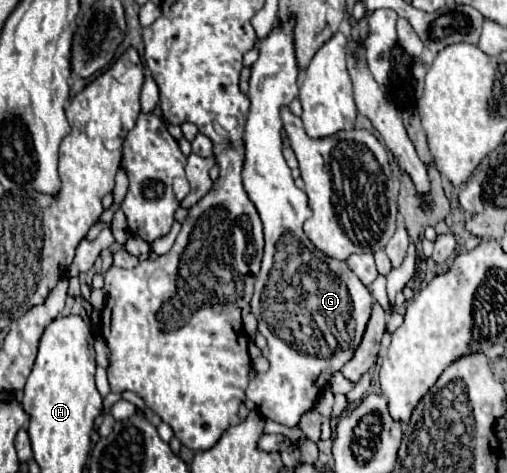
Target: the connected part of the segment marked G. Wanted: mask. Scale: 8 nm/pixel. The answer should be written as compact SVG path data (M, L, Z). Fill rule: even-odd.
M293 20L279 22L273 32L261 40L259 60L251 68L251 108L243 136L243 186L255 204L265 230L265 254L255 282L251 312L259 320L259 332L267 340L263 356L269 360L269 370L257 374L249 382L247 400L257 406L263 418L289 428L299 426L301 416L315 406L315 400L329 378L353 358L355 340L359 346L375 304L369 288L361 286L361 280L345 262L321 254L303 234L301 226L309 216L307 194L295 186L291 168L283 158L283 122L279 116L281 106L287 106L299 92L297 76Z

